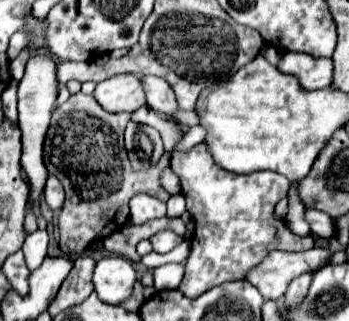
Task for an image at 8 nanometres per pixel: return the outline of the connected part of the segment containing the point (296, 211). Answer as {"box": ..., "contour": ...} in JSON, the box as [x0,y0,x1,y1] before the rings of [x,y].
{"box":[286,181,310,235],"contour":[[[300,181],[290,185],[288,191],[288,215],[286,215],[286,225],[294,235],[310,235],[310,227],[304,221],[304,205],[300,203],[300,195],[298,195],[298,185]]]}

